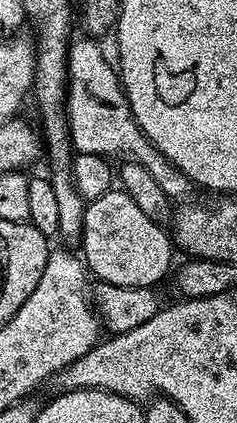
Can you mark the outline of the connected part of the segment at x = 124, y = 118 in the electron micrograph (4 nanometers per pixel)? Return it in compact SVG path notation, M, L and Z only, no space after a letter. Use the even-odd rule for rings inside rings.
M91 36L76 37L67 50L67 100L65 109L67 111L67 127L71 133L72 147L81 154L120 154L120 159L128 162L141 164L153 180L157 180L157 185L161 187L161 192L165 192L172 200L179 200L184 197L183 189L189 186L187 177L177 169L172 162L165 160L161 152L144 134L133 116L133 112L127 107L127 93L123 91L123 83L119 80L119 71L109 59L103 55L103 50L98 46L96 39Z

